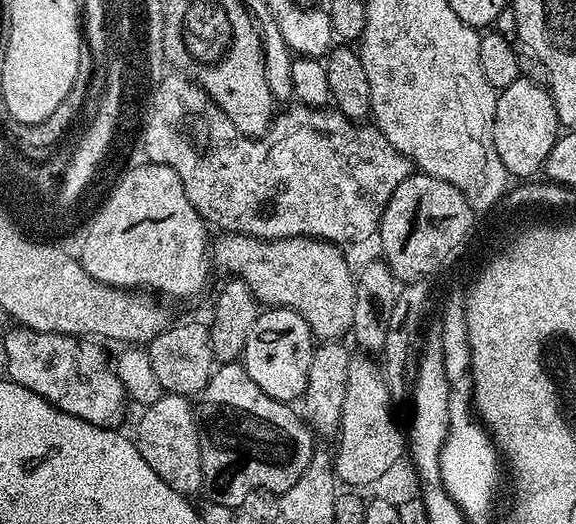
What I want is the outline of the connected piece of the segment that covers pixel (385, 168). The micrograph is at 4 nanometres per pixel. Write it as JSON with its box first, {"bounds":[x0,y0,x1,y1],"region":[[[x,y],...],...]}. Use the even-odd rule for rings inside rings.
{"bounds":[178,104,414,244],"region":[[[292,104],[285,114],[277,113],[272,119],[272,126],[268,129],[267,135],[263,138],[248,138],[243,134],[240,138],[240,156],[238,162],[230,162],[226,158],[226,162],[220,162],[220,153],[218,150],[212,150],[196,158],[190,160],[185,159],[180,162],[180,171],[178,174],[188,174],[187,178],[182,180],[182,184],[186,188],[186,196],[190,200],[190,204],[194,204],[194,208],[204,218],[205,223],[209,227],[217,226],[220,232],[224,234],[245,234],[251,238],[259,238],[261,240],[275,240],[278,238],[319,238],[321,242],[331,242],[333,244],[345,244],[344,242],[364,242],[368,237],[375,235],[380,228],[382,220],[382,212],[386,208],[386,204],[390,204],[390,196],[394,196],[394,188],[398,188],[398,184],[402,184],[402,180],[406,180],[408,175],[413,173],[414,167],[404,154],[398,152],[398,148],[394,148],[394,144],[390,144],[390,140],[386,140],[386,136],[382,136],[382,132],[377,130],[375,125],[360,124],[335,108],[321,108],[318,106],[301,106]]]}

